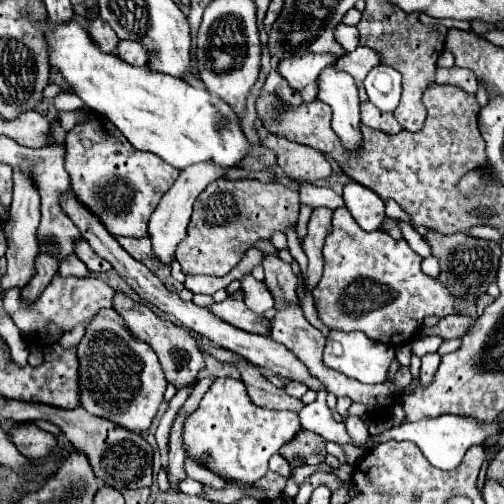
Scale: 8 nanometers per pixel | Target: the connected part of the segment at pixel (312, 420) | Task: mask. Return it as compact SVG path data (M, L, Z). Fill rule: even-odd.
M320 389L317 391L315 402L306 404L299 412L301 426L322 436L325 440L337 442L337 444L347 444L351 438L347 436L347 430L343 422L338 423L334 420L326 404L327 391ZM309 410L309 416L307 416Z

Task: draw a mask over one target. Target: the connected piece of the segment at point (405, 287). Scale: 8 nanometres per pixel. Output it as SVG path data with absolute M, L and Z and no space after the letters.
M337 208L333 212L333 230L325 240L323 246L325 256L325 270L315 286L315 308L319 314L319 320L329 328L339 330L361 330L371 340L383 342L389 346L399 346L409 342L423 326L423 320L427 316L445 318L449 314L455 314L455 302L459 300L445 282L439 278L427 276L421 270L421 256L409 248L405 240L393 240L389 234L375 230L365 232L357 226L357 222L351 218L347 208Z

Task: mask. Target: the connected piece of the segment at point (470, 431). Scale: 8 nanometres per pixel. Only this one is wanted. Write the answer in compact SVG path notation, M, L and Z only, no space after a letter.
M445 414L445 416L433 418L433 420L419 420L419 422L413 422L413 424L401 424L397 428L385 430L379 436L369 436L369 440L363 448L367 450L367 448L371 448L371 442L385 442L389 438L393 438L393 440L413 440L435 468L453 470L461 464L465 452L471 446L483 444L487 438L499 434L499 430L501 430L501 420L499 418L495 418L493 422L481 422L481 420L475 420L475 418L469 418L469 416Z

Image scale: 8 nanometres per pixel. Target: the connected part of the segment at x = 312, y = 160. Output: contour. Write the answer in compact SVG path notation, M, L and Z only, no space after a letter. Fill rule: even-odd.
M269 134L263 140L263 144L269 146L271 150L275 150L275 154L279 158L279 168L293 182L313 184L321 178L329 178L329 174L331 174L331 164L319 150L295 144L291 140L287 140L283 136L275 136L275 134Z

